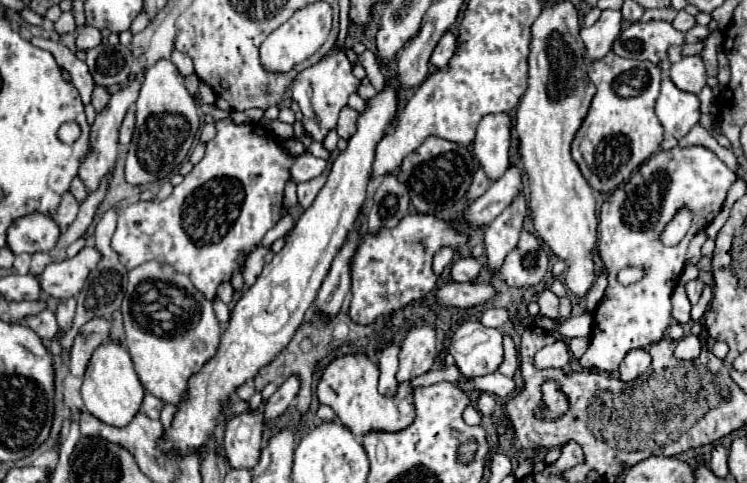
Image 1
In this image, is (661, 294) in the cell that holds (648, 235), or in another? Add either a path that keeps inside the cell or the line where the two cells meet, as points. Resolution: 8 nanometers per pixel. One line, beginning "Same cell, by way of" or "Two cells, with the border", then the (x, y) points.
Same cell, by way of (658, 265)

